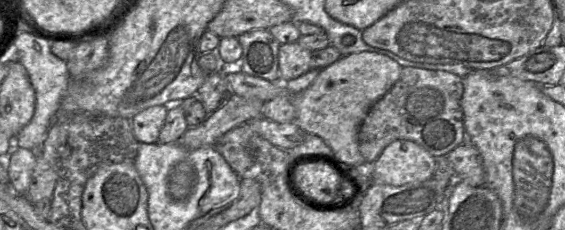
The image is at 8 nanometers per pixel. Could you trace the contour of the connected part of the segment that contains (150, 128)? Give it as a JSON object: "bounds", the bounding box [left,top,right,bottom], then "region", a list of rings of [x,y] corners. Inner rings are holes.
{"bounds":[131,106,168,143],"region":[[[168,106],[147,108],[131,118],[133,134],[139,143],[156,143],[167,116]]]}

